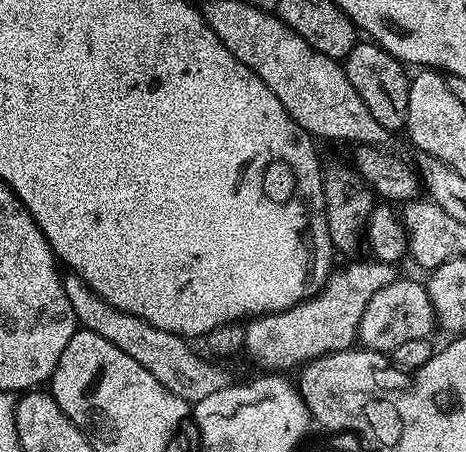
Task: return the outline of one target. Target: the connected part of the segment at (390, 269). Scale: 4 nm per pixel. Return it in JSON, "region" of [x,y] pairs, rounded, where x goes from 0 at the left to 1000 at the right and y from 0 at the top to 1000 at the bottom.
{"region":[[[788,575],[755,577],[732,595],[730,588],[715,593],[704,622],[663,666],[594,692],[567,692],[560,701],[539,704],[524,719],[524,781],[541,788],[554,805],[569,808],[575,814],[569,819],[609,821],[601,816],[633,819],[702,781],[732,781],[736,772],[758,770],[768,754],[764,735],[777,688],[785,688],[785,670],[794,670],[805,648],[854,613],[848,584]]]}

